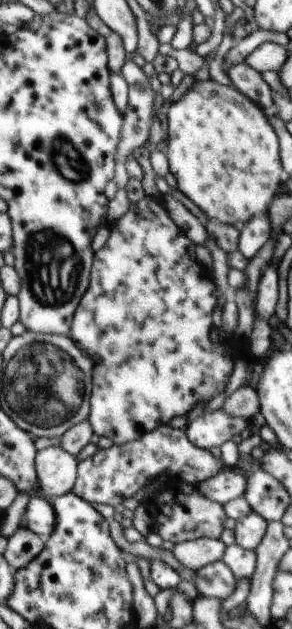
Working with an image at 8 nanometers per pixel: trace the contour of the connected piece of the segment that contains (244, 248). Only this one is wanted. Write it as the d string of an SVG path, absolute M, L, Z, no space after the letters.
M268 211L264 214L253 216L240 229L238 250L250 261L271 239L272 235L273 228Z

